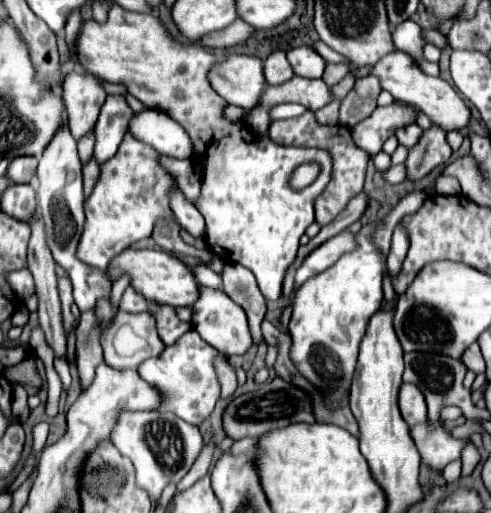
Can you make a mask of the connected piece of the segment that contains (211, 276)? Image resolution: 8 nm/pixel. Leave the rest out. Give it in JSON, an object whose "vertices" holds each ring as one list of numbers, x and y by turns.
{"vertices":[[194,266,194,268,190,268,192,270,192,274,194,274,194,278,198,280,198,284,202,284,202,286,208,286,208,288,222,288,222,278,216,274,216,272,212,272,208,266]]}

